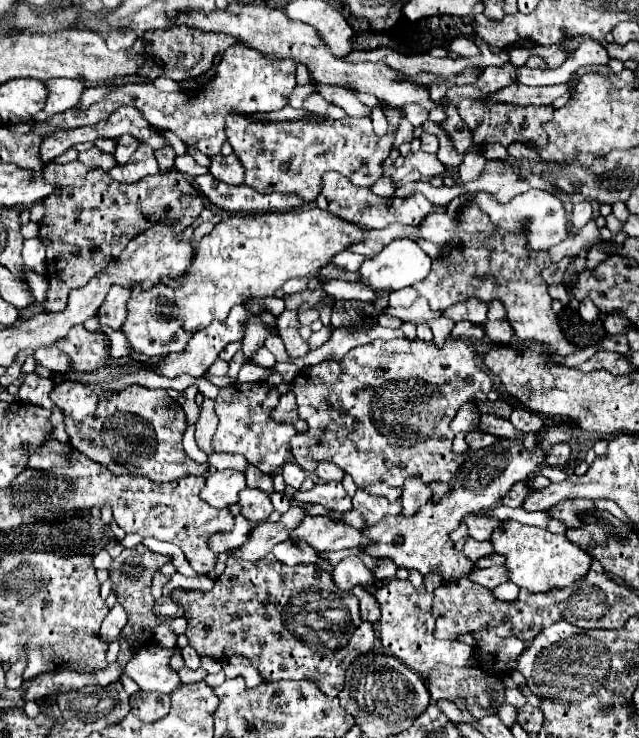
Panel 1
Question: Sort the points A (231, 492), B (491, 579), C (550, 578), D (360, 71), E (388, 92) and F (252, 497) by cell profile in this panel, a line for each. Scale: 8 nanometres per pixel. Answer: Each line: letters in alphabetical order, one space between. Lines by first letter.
A
B
C
D E
F

